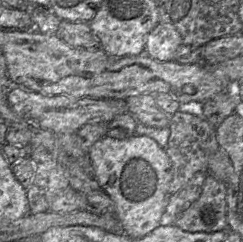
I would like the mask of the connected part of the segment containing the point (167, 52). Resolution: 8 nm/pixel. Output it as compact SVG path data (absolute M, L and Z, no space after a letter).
M159 23L146 37L145 53L157 61L171 61L182 44L181 35L172 25Z

